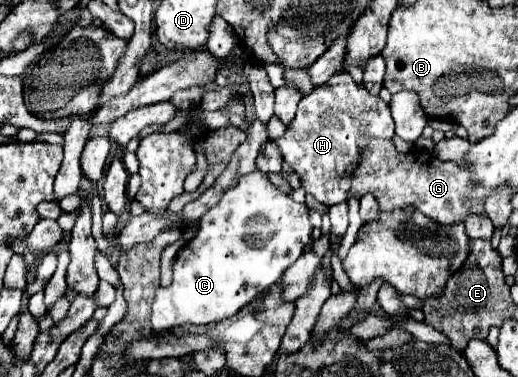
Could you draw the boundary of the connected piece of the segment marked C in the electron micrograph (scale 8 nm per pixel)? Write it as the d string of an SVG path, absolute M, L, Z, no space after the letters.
M254 172L228 190L218 206L208 210L204 218L200 218L200 226L196 236L178 252L172 272L172 284L156 290L156 298L152 304L152 330L156 336L168 334L172 328L182 324L210 324L220 322L224 318L234 316L242 306L246 306L254 296L258 296L264 288L278 282L284 270L296 262L302 254L302 248L312 238L312 224L308 218L308 206L298 204L292 198L278 194L270 184L266 174Z

